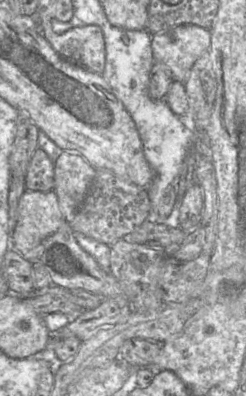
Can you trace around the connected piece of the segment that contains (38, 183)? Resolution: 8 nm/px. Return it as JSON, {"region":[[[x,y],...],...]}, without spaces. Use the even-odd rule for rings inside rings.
{"region":[[[39,147],[29,162],[24,186],[28,191],[47,192],[54,190],[54,163]]]}

